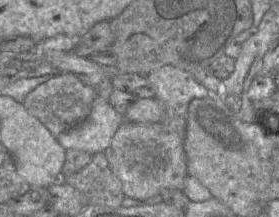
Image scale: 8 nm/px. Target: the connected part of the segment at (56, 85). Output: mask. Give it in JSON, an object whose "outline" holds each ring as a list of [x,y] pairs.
{"outline":[[[59,73],[34,88],[23,101],[23,106],[57,138],[61,133],[84,121],[98,96],[94,87],[84,84],[72,73]]]}

